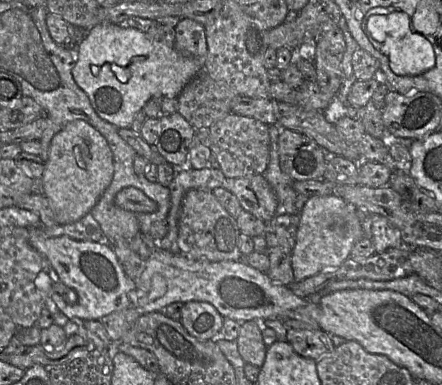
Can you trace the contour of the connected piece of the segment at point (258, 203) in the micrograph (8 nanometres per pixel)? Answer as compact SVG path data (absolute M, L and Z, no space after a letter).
M264 174L236 178L232 184L232 194L245 211L264 222L277 215L277 198Z

